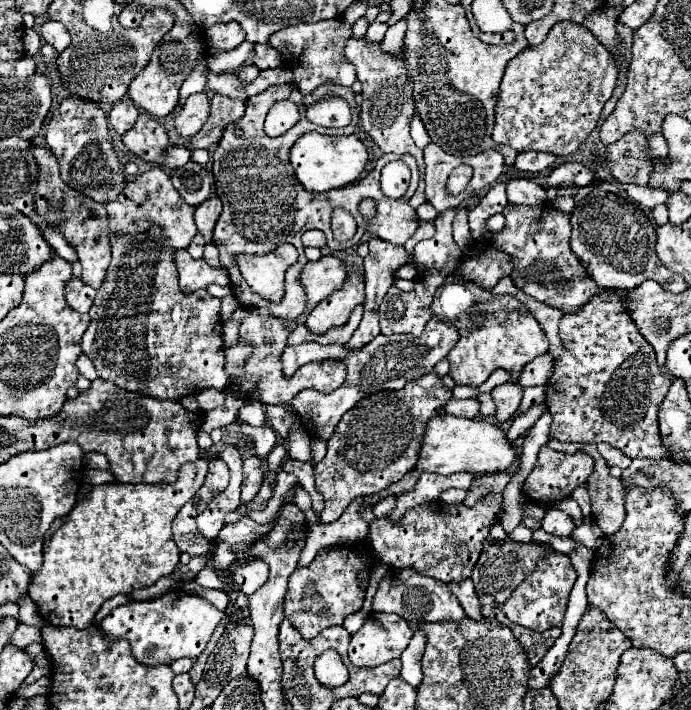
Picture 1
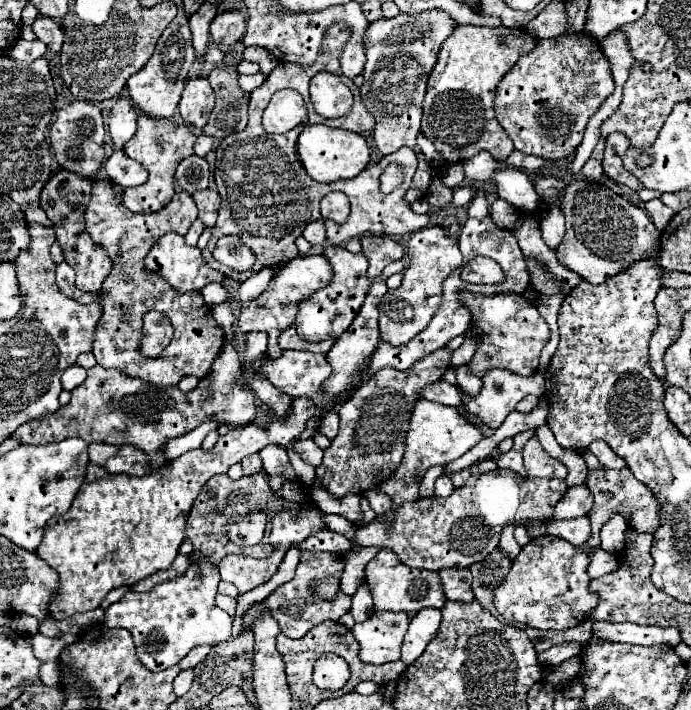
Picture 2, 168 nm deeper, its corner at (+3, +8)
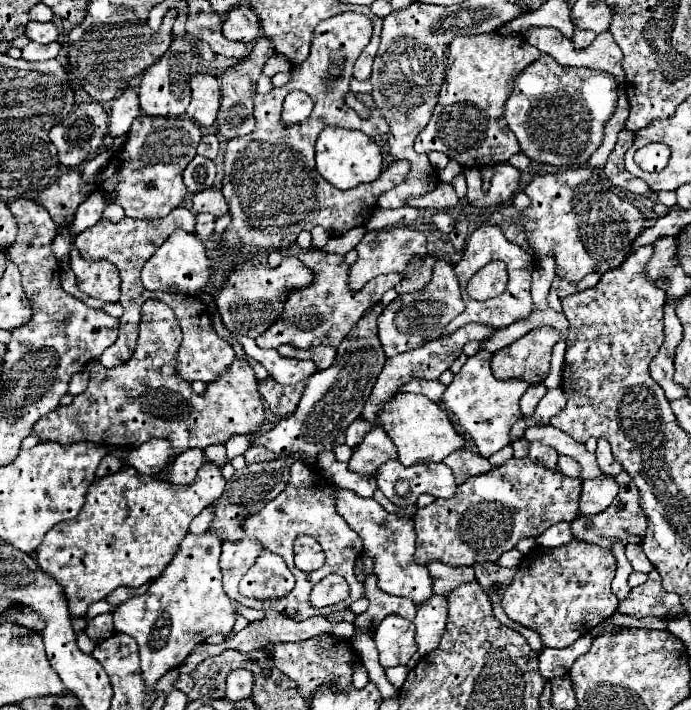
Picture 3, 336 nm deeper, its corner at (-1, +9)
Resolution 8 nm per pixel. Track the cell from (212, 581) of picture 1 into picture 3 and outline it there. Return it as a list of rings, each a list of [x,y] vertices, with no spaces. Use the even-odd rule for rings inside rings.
[[[232,601],[232,603],[234,603],[235,610],[239,614],[244,616],[250,622],[260,620],[260,619],[264,618],[265,614],[264,614],[264,611],[262,611],[262,610],[256,611],[254,609],[250,609],[250,608],[247,608],[247,607],[242,607],[241,605],[238,605],[238,603],[236,603],[236,601]]]

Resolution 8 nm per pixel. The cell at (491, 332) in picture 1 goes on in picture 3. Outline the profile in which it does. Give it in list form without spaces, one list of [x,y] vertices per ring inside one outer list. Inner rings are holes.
[[[536,327],[512,345],[492,355],[492,371],[498,379],[518,377],[528,383],[542,383],[550,369],[550,355],[560,333],[552,327]]]

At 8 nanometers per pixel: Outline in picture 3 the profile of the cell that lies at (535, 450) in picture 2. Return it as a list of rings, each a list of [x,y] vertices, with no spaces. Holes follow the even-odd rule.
[[[532,443],[532,445],[530,445],[530,455],[528,455],[528,457],[530,457],[534,463],[538,463],[538,465],[548,467],[550,471],[558,469],[558,465],[556,465],[556,461],[558,461],[558,453],[556,453],[552,447],[548,447],[548,445]]]

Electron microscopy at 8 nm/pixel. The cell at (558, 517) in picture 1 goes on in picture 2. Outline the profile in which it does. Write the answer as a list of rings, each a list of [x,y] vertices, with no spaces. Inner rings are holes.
[[[586,484],[582,486],[572,486],[564,498],[556,504],[554,516],[556,520],[568,520],[568,518],[578,518],[578,516],[586,516],[594,506],[594,496],[588,490]]]

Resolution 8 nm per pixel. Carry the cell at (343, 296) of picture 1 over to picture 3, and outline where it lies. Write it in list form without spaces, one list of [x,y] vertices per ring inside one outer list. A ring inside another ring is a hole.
[[[308,249],[306,253],[302,251],[296,257],[314,271],[316,279],[306,289],[294,291],[288,295],[282,317],[268,331],[256,337],[258,347],[280,347],[282,343],[290,343],[300,349],[308,349],[314,345],[338,347],[340,341],[348,335],[348,331],[364,315],[364,311],[376,305],[390,287],[402,281],[398,273],[388,273],[388,275],[380,275],[368,281],[360,291],[352,291],[348,285],[350,265],[344,261],[344,255],[326,253],[322,249]]]

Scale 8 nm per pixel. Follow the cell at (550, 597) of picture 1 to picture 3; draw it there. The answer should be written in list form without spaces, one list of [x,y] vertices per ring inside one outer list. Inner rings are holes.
[[[584,541],[556,549],[536,547],[522,557],[518,573],[502,597],[502,609],[512,621],[538,631],[544,647],[564,649],[616,611],[618,597],[610,589],[614,569],[616,559],[608,549]]]

